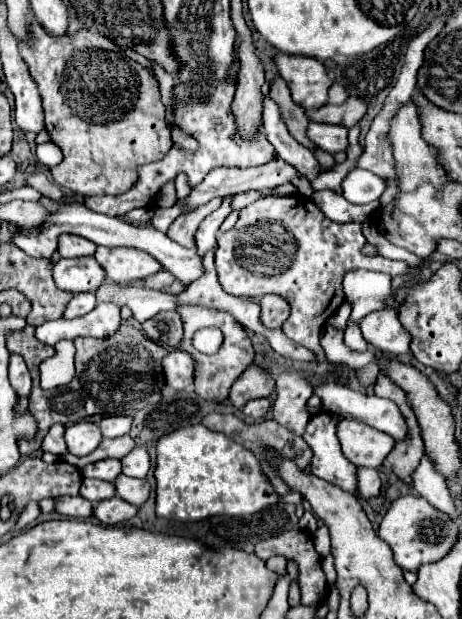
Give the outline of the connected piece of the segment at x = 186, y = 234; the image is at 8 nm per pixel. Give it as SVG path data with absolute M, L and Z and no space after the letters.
M214 198L210 204L204 204L192 212L186 214L186 222L180 222L180 218L176 218L170 228L168 228L168 236L178 242L180 246L186 248L194 248L194 232L198 230L198 224L206 218L206 214L212 214L218 206L222 204L222 198Z

